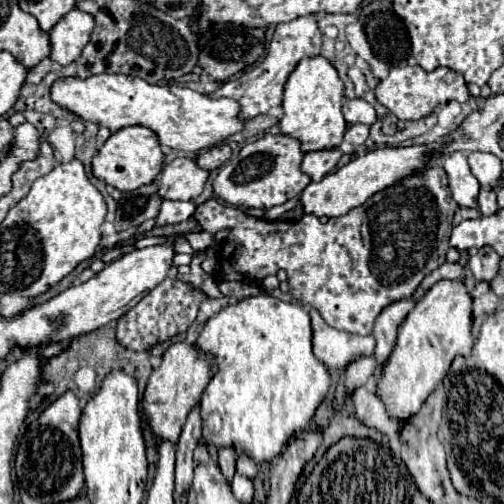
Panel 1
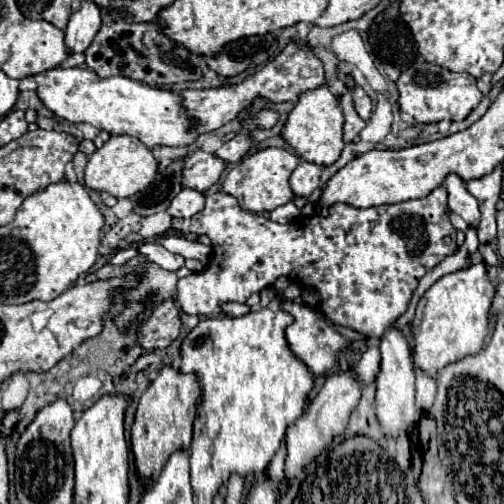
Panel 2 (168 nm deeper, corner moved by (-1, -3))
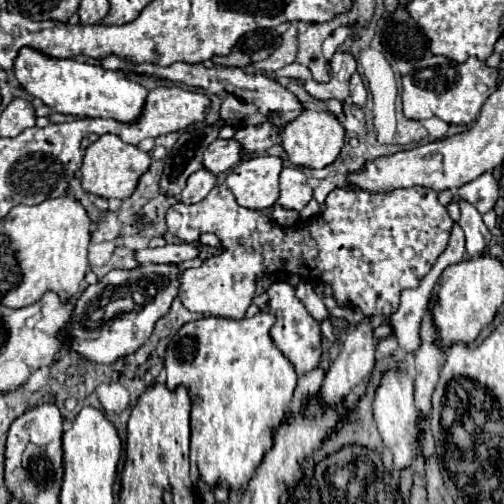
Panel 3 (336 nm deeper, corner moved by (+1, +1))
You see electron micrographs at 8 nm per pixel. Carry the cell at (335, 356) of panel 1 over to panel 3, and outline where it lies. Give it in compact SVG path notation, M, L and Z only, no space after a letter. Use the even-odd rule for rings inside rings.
M275 282L267 290L271 308L269 312L275 314L277 322L271 328L271 338L277 344L277 348L289 358L289 362L295 366L297 374L303 376L309 370L315 370L321 364L321 354L323 354L323 338L319 330L319 322L307 312L307 308L297 300L295 288L287 282Z

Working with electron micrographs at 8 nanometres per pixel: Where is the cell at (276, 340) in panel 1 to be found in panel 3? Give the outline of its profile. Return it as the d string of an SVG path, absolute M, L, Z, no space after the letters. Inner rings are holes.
M271 312L241 320L209 316L187 322L171 338L165 354L167 386L183 384L191 396L193 482L218 482L229 491L239 490L273 446L275 432L285 420L285 410L297 386L293 364L269 334L273 324L275 316Z

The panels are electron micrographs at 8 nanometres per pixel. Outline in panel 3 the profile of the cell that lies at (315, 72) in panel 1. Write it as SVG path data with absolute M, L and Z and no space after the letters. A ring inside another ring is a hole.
M303 108L301 114L281 130L281 144L295 166L325 168L339 156L343 148L343 136L345 136L345 128L339 124L339 120L331 112L315 112L315 110Z

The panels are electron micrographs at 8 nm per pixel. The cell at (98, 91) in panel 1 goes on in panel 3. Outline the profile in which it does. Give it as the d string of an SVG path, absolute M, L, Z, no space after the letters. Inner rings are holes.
M23 48L19 52L13 74L19 80L19 86L33 98L39 98L55 112L77 118L113 118L123 124L133 124L141 118L149 94L139 82L123 76L121 72L103 70L99 64L85 64L73 58L55 60L33 48Z

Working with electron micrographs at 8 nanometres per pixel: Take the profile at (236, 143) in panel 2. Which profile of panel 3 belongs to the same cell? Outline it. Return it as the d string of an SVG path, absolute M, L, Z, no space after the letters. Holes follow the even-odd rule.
M269 122L259 124L259 126L245 126L235 132L233 140L239 142L245 154L261 154L273 146L273 142L269 140L271 130L273 130L273 124Z

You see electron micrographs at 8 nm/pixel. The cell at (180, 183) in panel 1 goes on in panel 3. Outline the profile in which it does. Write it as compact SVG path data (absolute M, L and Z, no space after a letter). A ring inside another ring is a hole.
M215 140L203 154L203 168L217 176L233 168L241 158L241 146L235 140Z

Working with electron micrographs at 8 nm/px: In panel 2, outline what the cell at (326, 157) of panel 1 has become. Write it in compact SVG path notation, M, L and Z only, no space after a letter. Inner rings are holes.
M301 162L291 178L289 178L289 184L291 184L291 190L295 196L301 196L301 198L309 198L309 194L321 186L321 166L317 164L309 164L309 162Z

